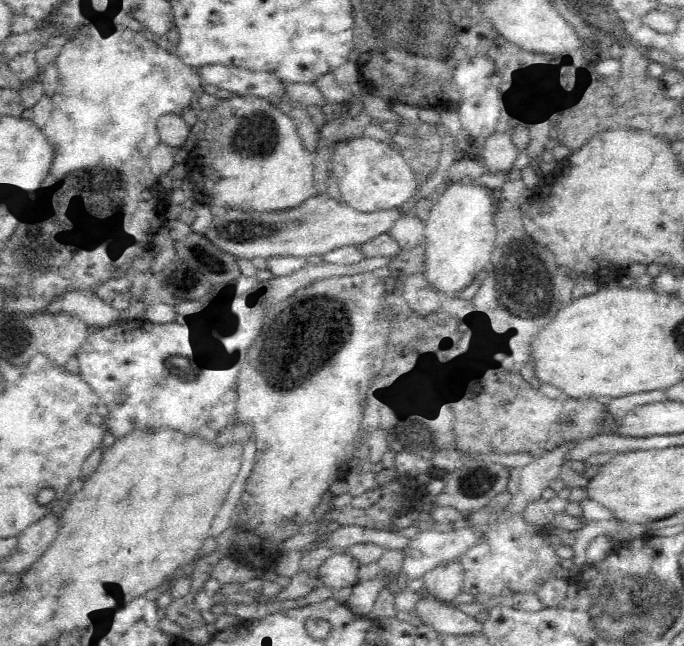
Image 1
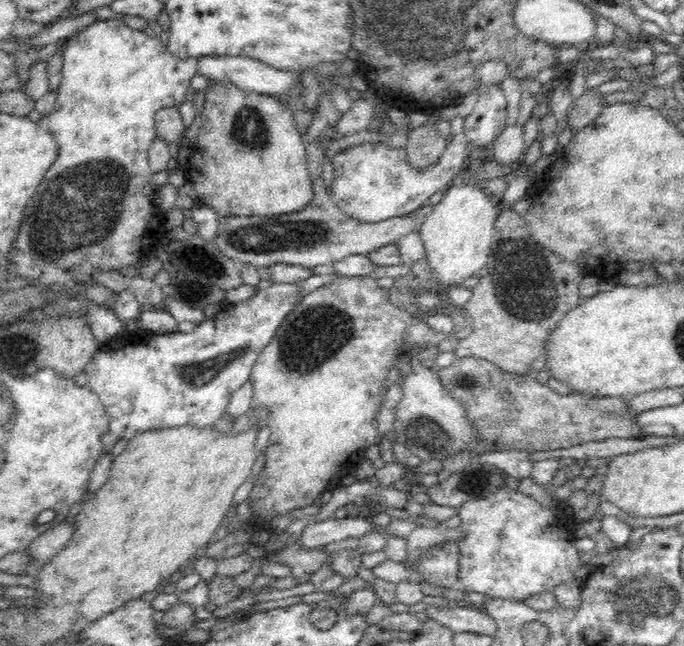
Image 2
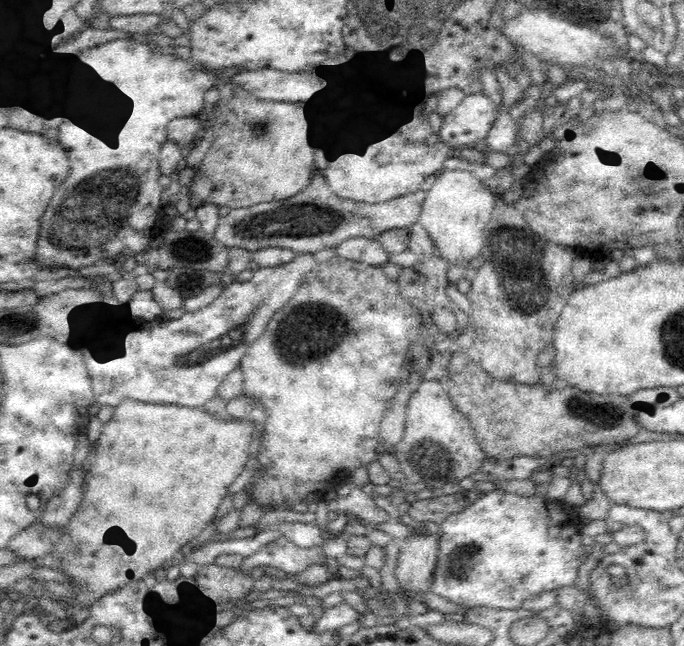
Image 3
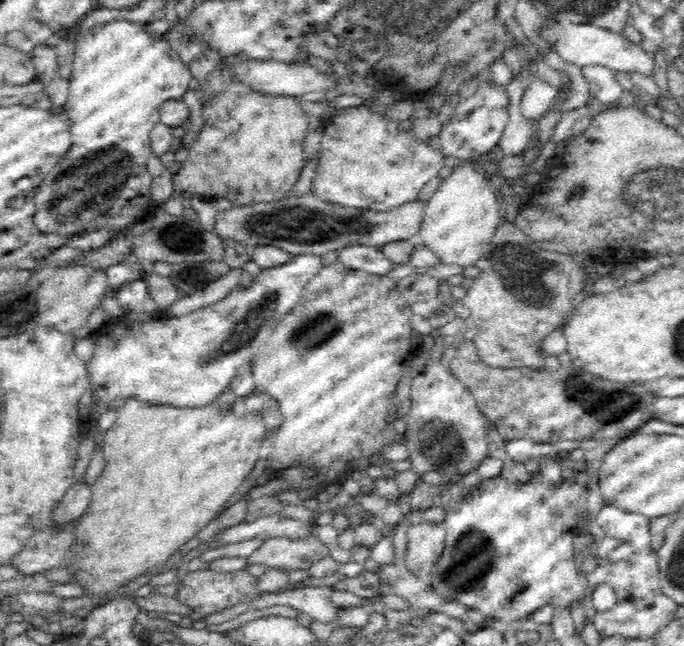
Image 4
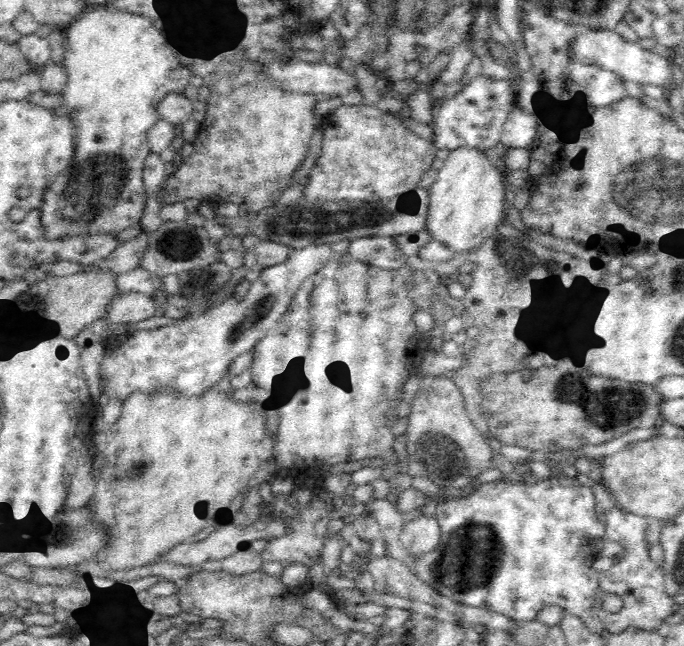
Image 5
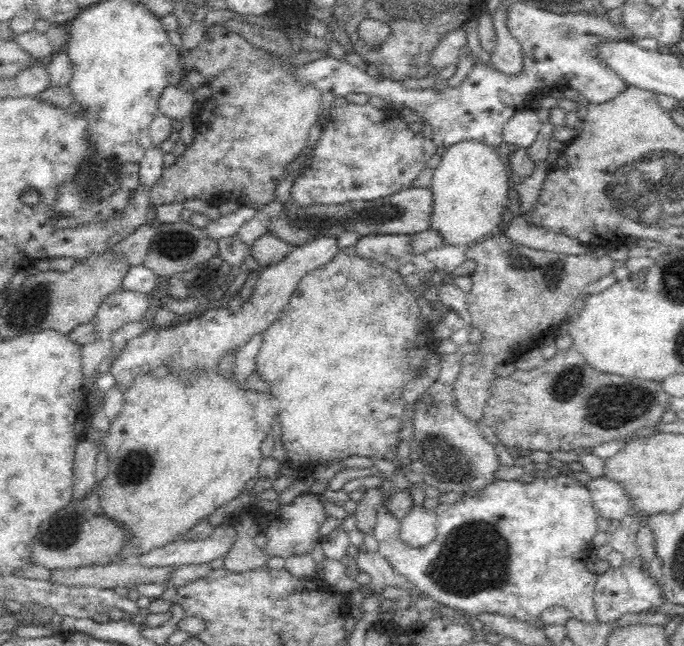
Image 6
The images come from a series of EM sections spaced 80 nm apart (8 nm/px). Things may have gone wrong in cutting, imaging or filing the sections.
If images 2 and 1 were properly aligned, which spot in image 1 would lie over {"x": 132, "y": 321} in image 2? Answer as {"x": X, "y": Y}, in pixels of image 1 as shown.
{"x": 127, "y": 310}

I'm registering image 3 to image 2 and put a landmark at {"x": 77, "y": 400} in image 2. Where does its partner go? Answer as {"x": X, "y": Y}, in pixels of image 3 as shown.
{"x": 67, "y": 370}

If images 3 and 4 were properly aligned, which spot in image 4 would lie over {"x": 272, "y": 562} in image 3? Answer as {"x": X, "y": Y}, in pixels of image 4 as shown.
{"x": 268, "y": 564}

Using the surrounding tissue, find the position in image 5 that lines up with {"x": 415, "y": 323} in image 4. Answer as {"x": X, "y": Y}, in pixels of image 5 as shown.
{"x": 416, "y": 324}

